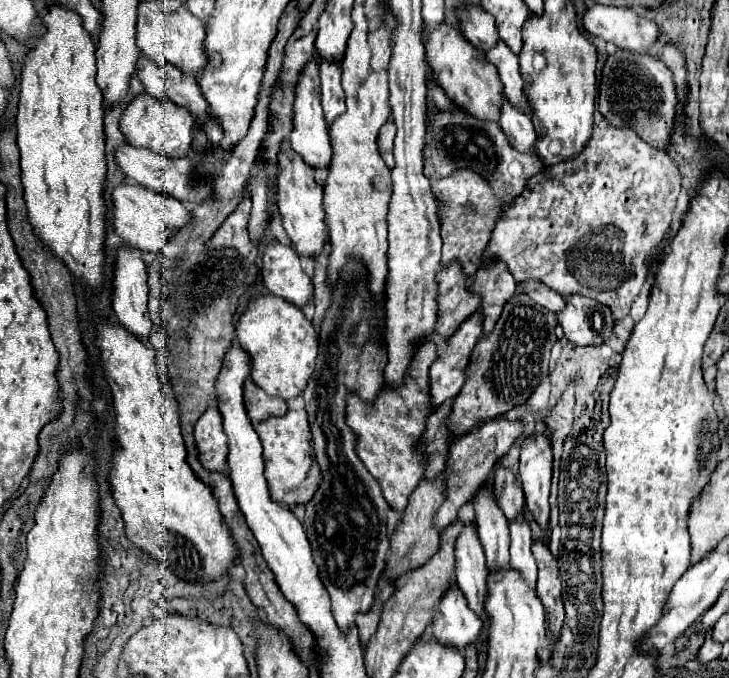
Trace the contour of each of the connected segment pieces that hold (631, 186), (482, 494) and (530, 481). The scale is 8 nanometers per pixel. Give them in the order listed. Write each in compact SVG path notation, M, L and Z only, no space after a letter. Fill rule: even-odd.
M594 127L590 141L578 157L548 165L528 181L512 209L496 223L492 245L488 245L484 257L506 261L516 281L538 279L564 297L582 295L594 299L610 307L616 319L624 319L646 281L648 269L644 269L644 261L648 259L648 249L656 241L662 241L670 227L672 211L682 189L680 183L682 175L668 153L652 149L630 129Z
M488 485L478 489L474 497L474 509L476 509L476 527L478 527L480 543L484 547L488 569L490 571L496 571L498 567L504 569L510 563L508 521L500 513Z
M546 433L540 437L528 437L522 443L520 479L526 497L526 509L532 513L540 529L548 533L550 529L548 493L550 493L550 479L552 479L552 449Z

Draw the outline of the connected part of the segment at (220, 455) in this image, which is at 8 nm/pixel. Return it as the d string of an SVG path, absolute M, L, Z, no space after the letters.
M216 407L206 409L206 413L198 419L196 429L196 447L198 447L198 459L200 463L210 471L228 471L226 465L226 437L222 431L222 415Z

